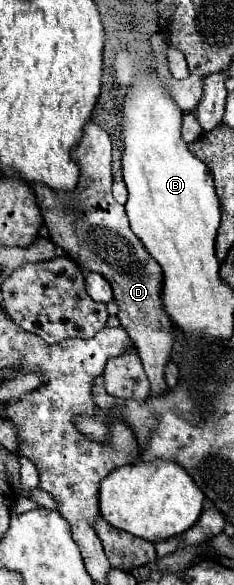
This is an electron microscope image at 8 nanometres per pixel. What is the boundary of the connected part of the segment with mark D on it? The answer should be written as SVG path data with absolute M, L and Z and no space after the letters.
M93 121L87 123L81 143L73 149L73 159L81 167L79 185L73 191L53 191L45 185L33 185L37 203L43 213L43 221L49 229L51 241L67 251L87 271L101 273L113 287L115 301L119 303L119 321L135 343L143 361L145 373L151 383L151 395L163 395L169 391L163 369L169 361L175 341L173 325L161 307L161 283L163 273L159 263L151 259L143 243L131 231L125 207L111 195L111 139Z

